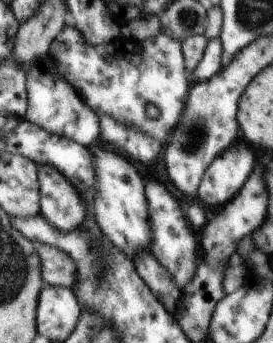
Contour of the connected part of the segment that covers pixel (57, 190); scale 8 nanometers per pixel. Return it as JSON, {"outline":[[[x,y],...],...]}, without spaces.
{"outline":[[[36,165],[42,217],[62,232],[81,226],[88,215],[88,207],[76,185],[56,167]]]}

